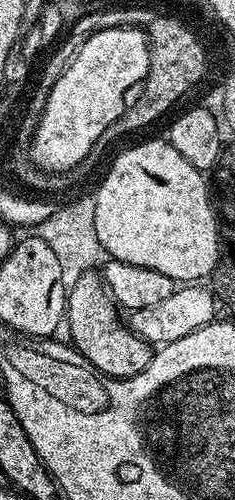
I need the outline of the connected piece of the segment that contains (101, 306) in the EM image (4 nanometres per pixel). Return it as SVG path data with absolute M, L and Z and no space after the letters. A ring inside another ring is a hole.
M95 270L78 277L78 281L74 281L74 285L67 290L66 331L67 327L67 338L71 346L104 375L115 379L129 379L142 373L142 369L150 365L154 354L153 344L147 343L128 328L127 322L122 318L121 308L116 306L115 299L104 286L103 278Z

